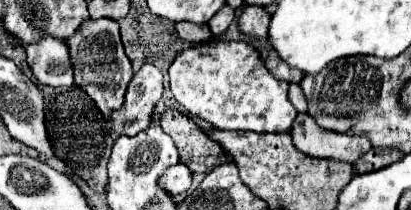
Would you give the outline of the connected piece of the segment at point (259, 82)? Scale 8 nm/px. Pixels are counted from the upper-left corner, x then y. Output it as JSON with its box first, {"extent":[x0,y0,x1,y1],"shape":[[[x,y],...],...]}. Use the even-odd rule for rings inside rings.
{"extent":[170,41,296,133],"shape":[[[220,41],[202,43],[198,47],[188,47],[176,55],[170,69],[170,89],[180,105],[184,105],[192,115],[208,121],[216,129],[230,131],[256,131],[256,133],[284,133],[290,131],[296,119],[296,109],[288,101],[288,83],[270,75],[260,59],[260,53],[252,43],[246,41]]]}

